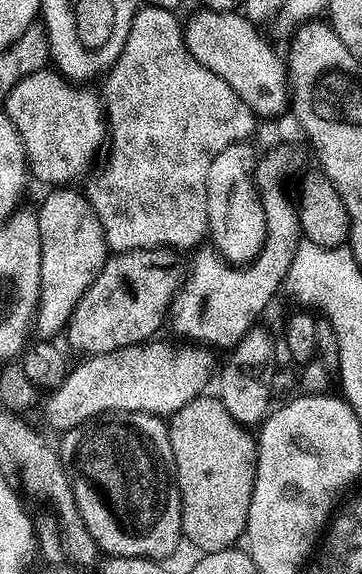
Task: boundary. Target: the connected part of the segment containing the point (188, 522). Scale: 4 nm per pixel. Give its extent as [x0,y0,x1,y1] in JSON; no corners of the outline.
[167,396,257,554]

